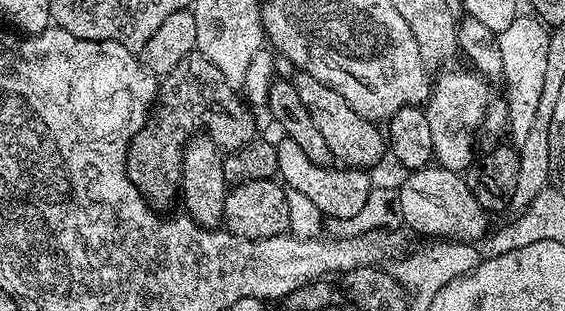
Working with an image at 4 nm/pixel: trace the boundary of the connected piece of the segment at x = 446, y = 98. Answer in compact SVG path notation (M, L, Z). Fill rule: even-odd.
M452 68L437 80L435 77L434 87L424 108L426 122L430 122L430 138L434 141L432 155L435 163L461 174L467 173L474 163L472 139L476 136L476 127L477 130L481 127L490 103L485 79L475 71L464 68Z

